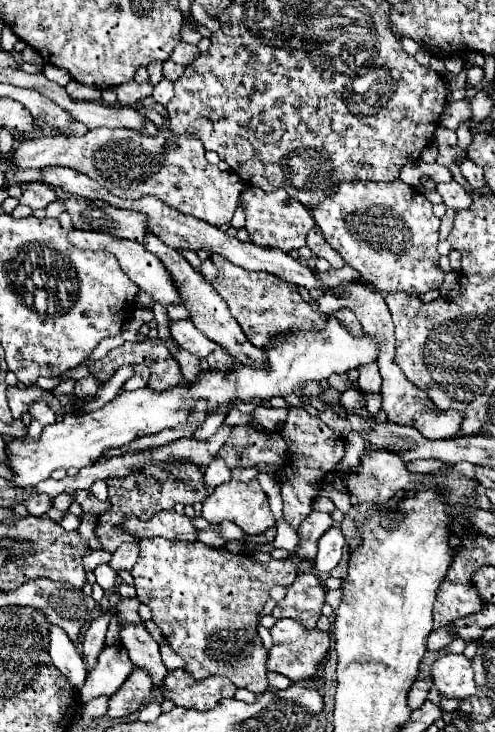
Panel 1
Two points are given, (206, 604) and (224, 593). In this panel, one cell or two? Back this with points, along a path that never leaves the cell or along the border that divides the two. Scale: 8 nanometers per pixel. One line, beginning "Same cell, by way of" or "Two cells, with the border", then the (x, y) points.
Same cell, by way of (211, 594)

